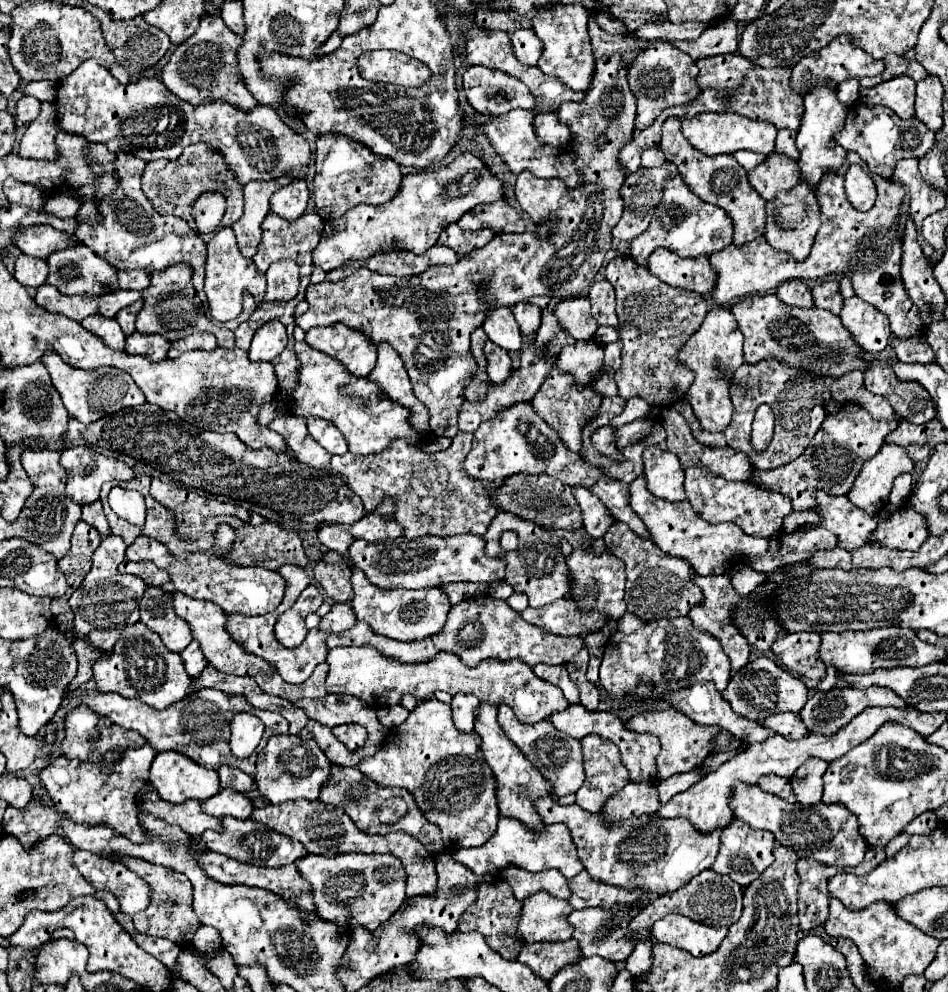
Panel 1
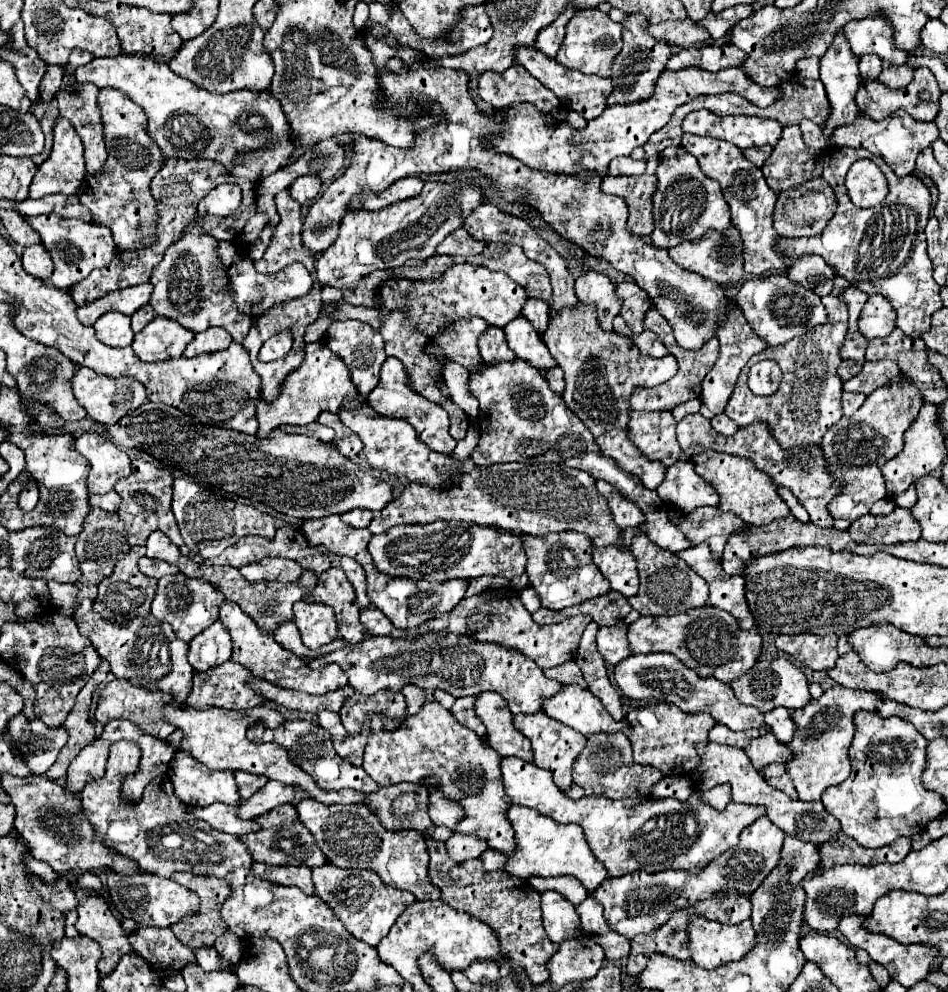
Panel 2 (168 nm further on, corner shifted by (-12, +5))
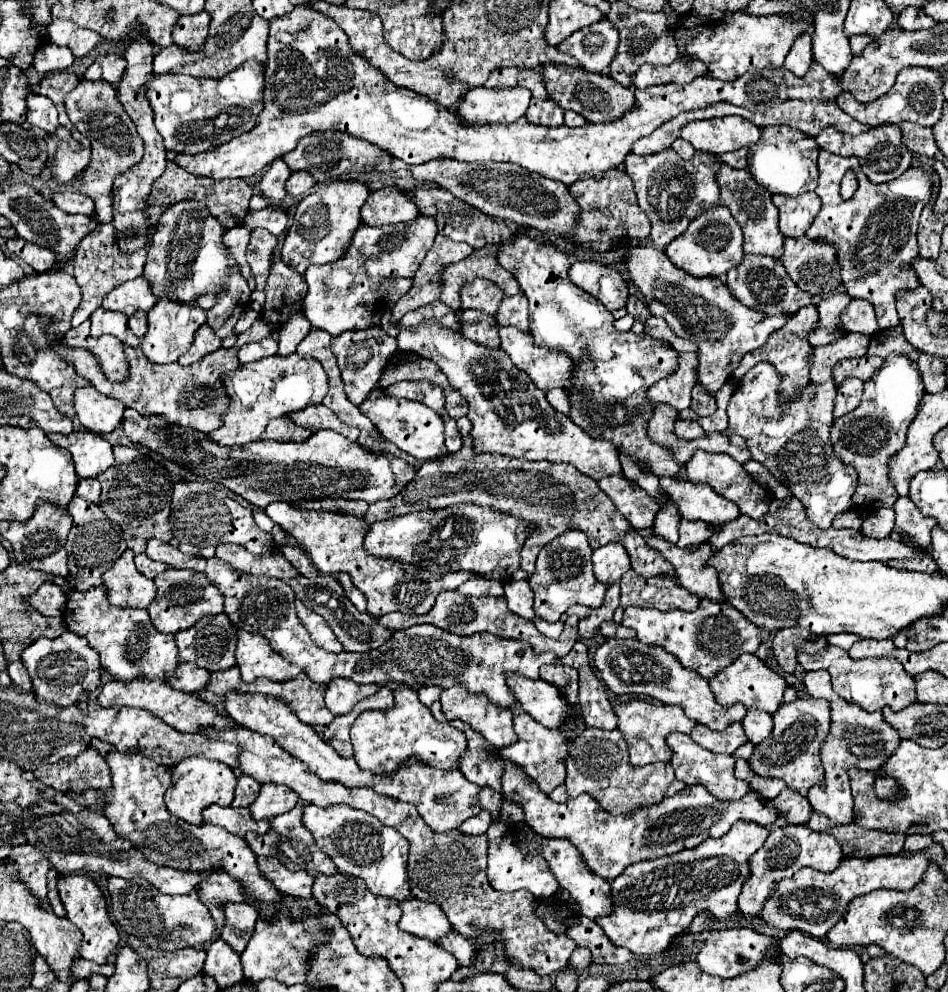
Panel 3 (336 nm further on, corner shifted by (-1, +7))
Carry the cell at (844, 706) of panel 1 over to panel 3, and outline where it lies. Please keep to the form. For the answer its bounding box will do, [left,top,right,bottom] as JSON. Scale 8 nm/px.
[750,699,830,795]

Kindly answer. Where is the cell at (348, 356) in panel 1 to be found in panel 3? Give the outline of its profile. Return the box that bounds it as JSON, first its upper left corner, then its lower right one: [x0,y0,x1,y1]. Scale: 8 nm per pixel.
[332,327,398,405]

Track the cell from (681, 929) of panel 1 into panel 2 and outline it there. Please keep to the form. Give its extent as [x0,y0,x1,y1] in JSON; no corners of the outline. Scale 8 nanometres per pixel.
[689,915,755,969]

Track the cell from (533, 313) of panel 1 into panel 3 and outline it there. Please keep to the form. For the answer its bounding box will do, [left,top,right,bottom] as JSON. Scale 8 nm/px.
[496,293,528,331]

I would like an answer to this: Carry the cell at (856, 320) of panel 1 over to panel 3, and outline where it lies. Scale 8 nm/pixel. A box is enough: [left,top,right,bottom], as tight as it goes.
[842,299,878,337]

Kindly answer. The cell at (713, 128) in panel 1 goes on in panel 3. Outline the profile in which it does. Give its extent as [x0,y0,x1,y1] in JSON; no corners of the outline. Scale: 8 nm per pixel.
[680,117,760,155]

